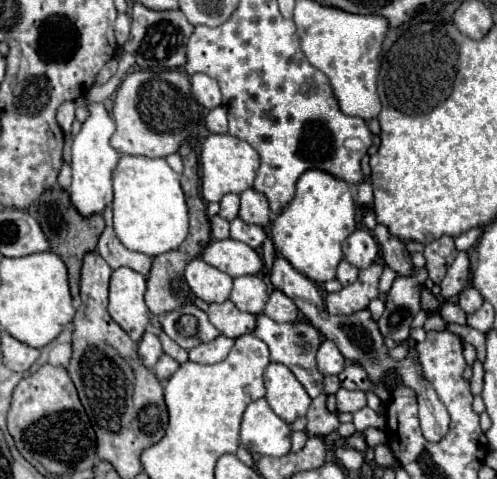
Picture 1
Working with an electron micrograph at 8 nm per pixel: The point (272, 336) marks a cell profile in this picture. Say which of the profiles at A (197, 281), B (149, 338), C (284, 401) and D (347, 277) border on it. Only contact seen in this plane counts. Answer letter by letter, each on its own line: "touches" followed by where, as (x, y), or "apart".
A: apart
B: apart
C: touches (293, 375)
D: apart

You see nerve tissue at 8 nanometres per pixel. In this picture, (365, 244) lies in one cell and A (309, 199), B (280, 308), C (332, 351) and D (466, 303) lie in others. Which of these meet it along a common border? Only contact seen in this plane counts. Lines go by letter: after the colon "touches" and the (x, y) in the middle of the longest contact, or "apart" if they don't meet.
A: touches (345, 239)
B: apart
C: apart
D: apart

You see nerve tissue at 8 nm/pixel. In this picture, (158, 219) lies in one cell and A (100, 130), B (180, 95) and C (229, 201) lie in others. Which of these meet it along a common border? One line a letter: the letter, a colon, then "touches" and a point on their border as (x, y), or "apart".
A: touches (112, 179)
B: touches (144, 155)
C: apart

